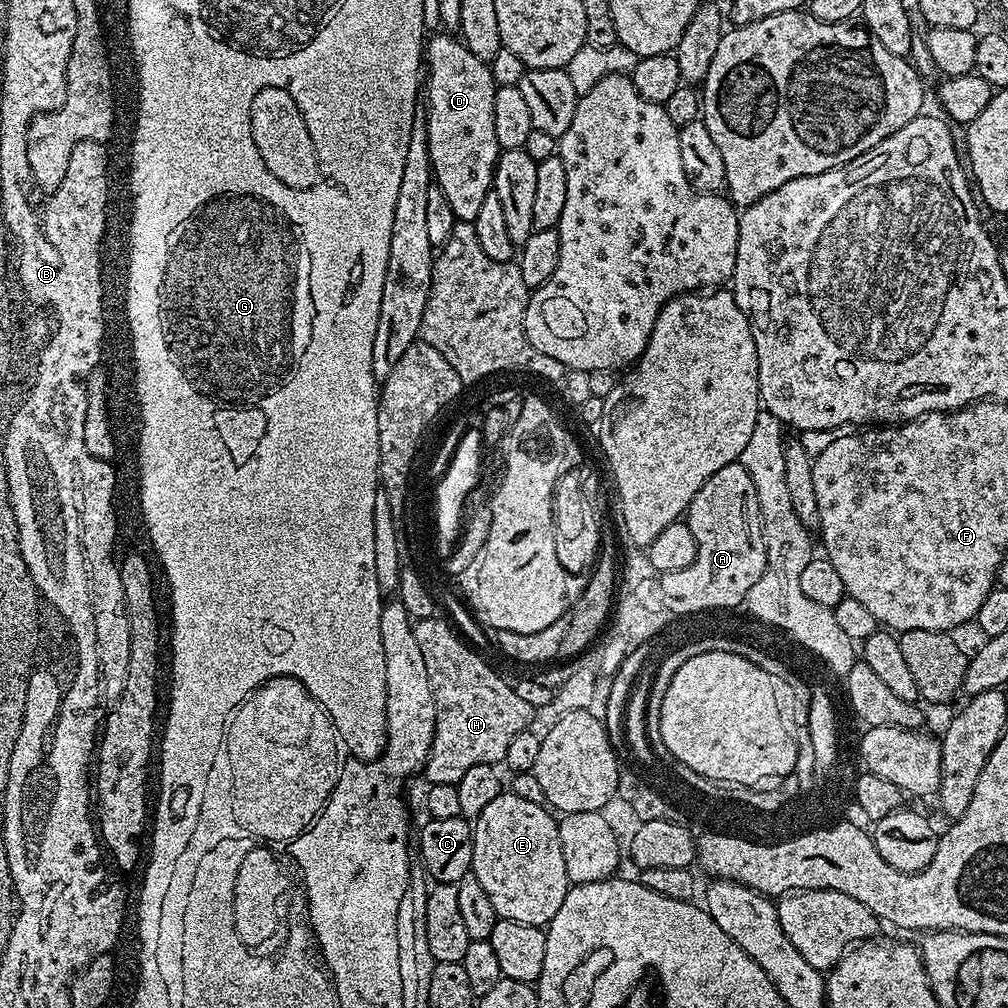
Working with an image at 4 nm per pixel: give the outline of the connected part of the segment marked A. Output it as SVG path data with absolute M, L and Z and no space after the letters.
M740 463L727 464L718 470L694 494L688 504L686 523L694 534L696 557L686 570L674 570L659 577L658 589L667 593L668 604L681 609L704 608L715 605L719 610L736 608L745 603L758 578L766 570L764 528L760 524L758 494L750 474Z

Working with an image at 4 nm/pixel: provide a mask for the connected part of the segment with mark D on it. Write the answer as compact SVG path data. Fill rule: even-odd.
M452 34L440 35L444 36L436 36L433 40L431 37L426 44L426 134L432 178L435 187L442 190L448 208L456 215L457 221L475 222L486 194L493 191L496 160L502 151L494 135L494 94L498 85L492 76L491 67L485 61L474 58L463 40Z

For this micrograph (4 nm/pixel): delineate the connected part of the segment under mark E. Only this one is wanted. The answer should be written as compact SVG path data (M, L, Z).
M510 790L501 791L500 796L494 798L494 802L490 802L490 806L486 806L486 810L482 810L482 814L475 817L474 823L472 824L472 866L470 872L471 875L478 878L478 882L482 882L482 890L486 890L486 895L490 897L490 902L494 906L494 910L499 919L513 920L514 922L529 924L535 928L544 928L554 918L554 914L558 914L558 909L561 908L562 902L566 898L570 887L566 874L565 859L562 858L562 845L559 841L557 817L544 804L526 802L526 798L518 798Z

